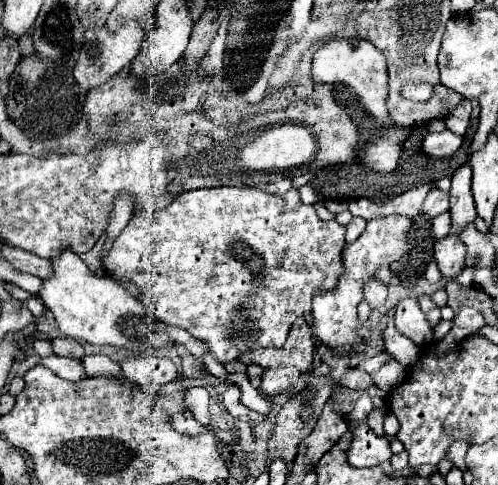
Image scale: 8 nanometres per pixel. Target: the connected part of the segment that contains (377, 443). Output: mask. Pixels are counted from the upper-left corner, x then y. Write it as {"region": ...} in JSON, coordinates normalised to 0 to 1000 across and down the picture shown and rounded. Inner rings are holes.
{"region":[[[717,872],[705,893],[709,905],[697,926],[697,955],[705,963],[749,963],[785,946],[781,905],[757,901],[737,872]]]}

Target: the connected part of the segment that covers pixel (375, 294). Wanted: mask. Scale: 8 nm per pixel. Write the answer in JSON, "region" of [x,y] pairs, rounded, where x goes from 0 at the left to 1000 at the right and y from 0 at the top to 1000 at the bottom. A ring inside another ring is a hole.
{"region":[[[749,571],[749,575],[741,575],[741,579],[733,584],[729,604],[733,604],[733,616],[741,621],[741,629],[745,629],[749,637],[757,637],[761,629],[773,625],[773,612],[777,612],[777,588],[765,584],[757,571]]]}

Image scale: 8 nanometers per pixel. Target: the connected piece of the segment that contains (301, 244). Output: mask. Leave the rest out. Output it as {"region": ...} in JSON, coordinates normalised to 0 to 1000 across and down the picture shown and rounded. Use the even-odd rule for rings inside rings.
{"region":[[[512,386],[388,390],[355,402],[331,431],[299,431],[283,419],[303,406],[315,404],[285,402],[273,414],[271,443],[231,493],[211,551],[227,567],[275,584],[287,600],[283,621],[319,662],[376,678],[388,695],[416,703],[440,748],[472,740],[496,720],[568,715],[592,658],[624,641],[629,604],[665,596],[677,584],[685,518],[693,509],[693,468],[677,456],[645,456],[629,423],[612,423],[600,410],[596,390],[580,390],[564,406]],[[476,501],[504,518],[504,546],[492,526],[472,522],[468,505]],[[480,645],[492,645],[484,670],[472,666]],[[488,678],[496,678],[492,691],[484,691]]]}

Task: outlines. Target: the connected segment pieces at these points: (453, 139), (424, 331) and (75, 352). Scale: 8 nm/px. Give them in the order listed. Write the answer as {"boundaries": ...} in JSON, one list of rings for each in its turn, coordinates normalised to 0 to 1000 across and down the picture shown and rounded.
{"boundaries":[[[[890,266],[882,274],[857,274],[849,287],[849,311],[861,315],[865,324],[902,324],[910,320],[922,303],[926,303],[930,287],[922,278],[914,278],[902,266]]],[[[809,616],[793,637],[793,674],[805,691],[821,695],[833,711],[853,711],[869,703],[869,678],[861,674],[837,616]]],[[[139,695],[102,699],[102,715],[106,715],[110,732],[131,732],[131,736],[147,736],[147,740],[163,740],[163,732],[171,732],[167,711],[151,699],[139,699]]]]}

